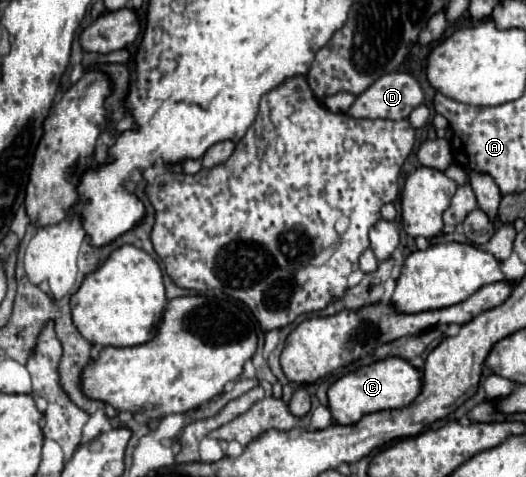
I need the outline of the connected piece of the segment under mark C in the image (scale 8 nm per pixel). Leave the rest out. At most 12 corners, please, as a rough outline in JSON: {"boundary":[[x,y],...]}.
{"boundary":[[401,357],[359,367],[329,387],[341,425],[407,407],[423,371]]}

